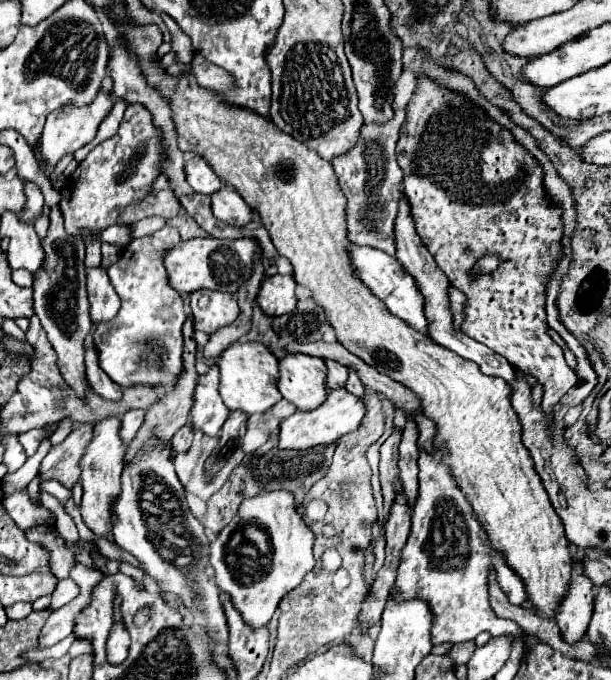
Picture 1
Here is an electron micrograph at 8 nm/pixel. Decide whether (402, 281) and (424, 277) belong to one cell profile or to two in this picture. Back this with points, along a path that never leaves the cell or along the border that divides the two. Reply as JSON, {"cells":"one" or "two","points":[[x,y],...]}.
{"cells":"two","points":[[396,257],[398,262],[405,268],[405,271],[408,271],[409,275],[413,276],[421,295],[424,295],[424,312],[428,318],[427,336]]}

